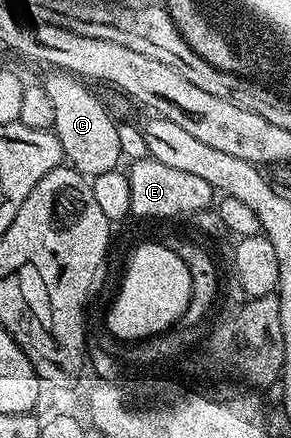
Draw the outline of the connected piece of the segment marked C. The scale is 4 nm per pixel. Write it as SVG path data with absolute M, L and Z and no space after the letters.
M63 68L51 69L49 73L40 85L48 92L52 109L56 111L52 129L60 140L65 161L83 176L119 169L124 158L117 135L119 123L110 119L105 104L86 87L89 85L81 77Z

